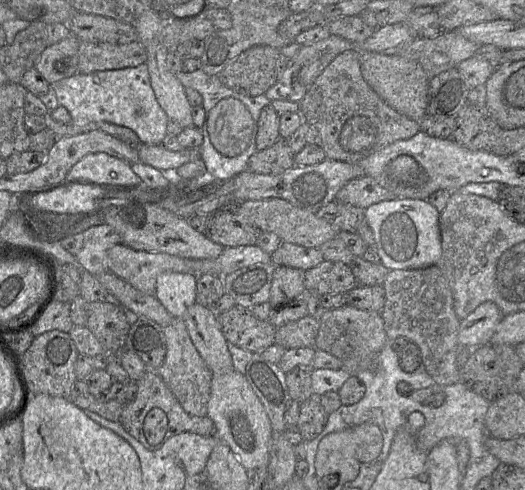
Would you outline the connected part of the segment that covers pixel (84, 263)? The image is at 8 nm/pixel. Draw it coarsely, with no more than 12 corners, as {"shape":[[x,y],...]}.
{"shape":[[110,225],[83,232],[77,265],[93,275],[109,271],[107,253],[120,236]]}

